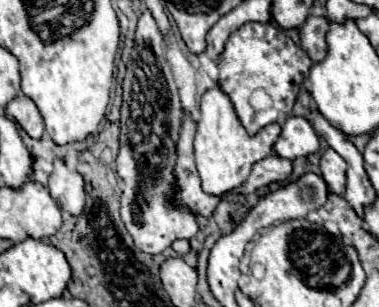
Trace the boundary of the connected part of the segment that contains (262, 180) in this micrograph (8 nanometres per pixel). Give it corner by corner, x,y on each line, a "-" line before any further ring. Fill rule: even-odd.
266,156
252,166
252,172
250,172
248,180
242,186
228,192
228,194
250,194
250,192
258,190
262,184
268,186
270,182
278,182
278,180
288,178
290,172
292,172
292,162
290,160
282,160
278,156

